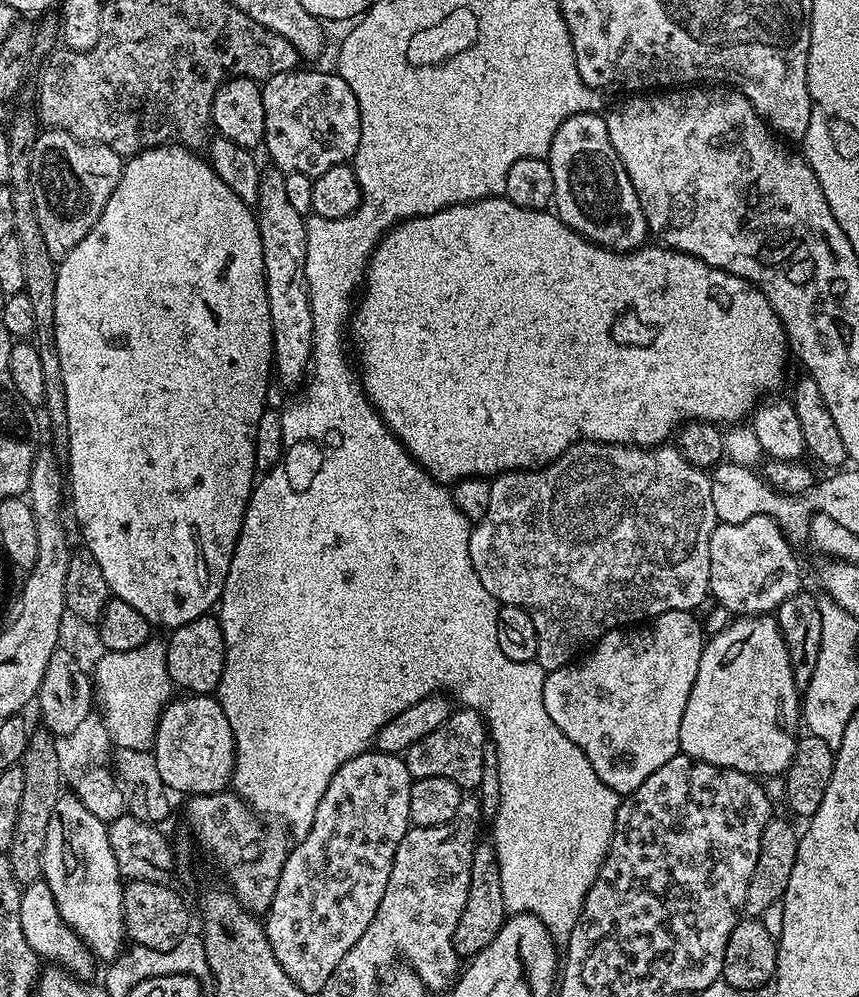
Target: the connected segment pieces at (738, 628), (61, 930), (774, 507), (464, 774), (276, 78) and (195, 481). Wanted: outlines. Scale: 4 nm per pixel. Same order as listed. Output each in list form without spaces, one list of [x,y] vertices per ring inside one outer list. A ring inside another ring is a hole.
[[[744,614],[733,624],[728,624],[717,636],[709,635],[704,645],[702,662],[698,662],[698,678],[694,678],[694,690],[690,690],[690,698],[686,702],[686,714],[682,714],[682,726],[680,727],[680,752],[685,756],[693,756],[707,764],[713,764],[719,768],[732,768],[735,772],[744,772],[753,778],[776,778],[787,773],[790,762],[796,753],[796,741],[798,731],[802,724],[802,692],[794,678],[794,670],[790,664],[790,654],[786,648],[786,642],[780,633],[780,627],[776,624],[775,615],[772,614]]]
[[[43,879],[27,885],[20,893],[20,917],[22,918],[22,934],[26,934],[26,942],[36,951],[37,957],[44,962],[55,962],[65,968],[73,976],[91,981],[98,967],[98,961],[84,941],[68,927],[62,918],[58,906],[54,902],[54,894],[50,894],[50,886]]]
[[[729,460],[723,461],[713,469],[711,482],[711,497],[719,523],[740,524],[752,516],[762,514],[771,517],[777,523],[789,542],[797,542],[796,540],[805,540],[806,542],[811,539],[812,519],[822,510],[818,503],[819,482],[813,483],[810,490],[804,491],[802,495],[786,495],[784,492],[778,492],[772,488],[749,465]]]
[[[461,707],[453,711],[448,720],[434,730],[434,734],[426,734],[422,742],[414,742],[414,746],[403,753],[403,757],[413,780],[450,778],[450,782],[462,790],[476,790],[482,782],[482,750],[489,740],[490,732],[484,717],[473,708]]]
[[[335,71],[274,74],[263,81],[262,106],[266,110],[262,148],[283,173],[297,172],[315,178],[326,174],[330,166],[349,163],[358,150],[358,98]]]
[[[170,143],[170,144],[161,144],[161,145],[160,145],[160,147],[159,147],[159,148],[147,148],[147,150],[146,150],[146,151],[144,151],[144,152],[137,152],[137,153],[136,153],[136,155],[135,155],[135,156],[129,156],[129,157],[127,157],[127,160],[126,160],[126,163],[125,163],[125,165],[124,165],[124,176],[123,176],[123,177],[122,177],[122,179],[121,179],[121,180],[120,180],[120,181],[119,181],[119,182],[118,182],[118,186],[117,186],[117,187],[116,187],[116,189],[115,189],[115,190],[114,190],[114,194],[110,194],[110,202],[106,202],[106,206],[105,206],[105,207],[104,207],[104,209],[103,209],[103,210],[102,210],[102,218],[98,218],[98,222],[94,222],[94,226],[93,226],[93,227],[92,227],[92,229],[91,229],[91,230],[90,230],[90,234],[86,234],[86,238],[82,238],[82,242],[78,242],[78,246],[74,246],[74,250],[70,250],[70,254],[66,254],[66,255],[65,255],[65,256],[64,256],[64,258],[63,258],[63,260],[61,260],[61,261],[59,261],[59,264],[58,264],[58,267],[57,267],[57,270],[56,270],[56,289],[55,289],[55,290],[54,290],[54,338],[55,338],[55,339],[56,339],[56,345],[57,345],[57,346],[58,346],[58,362],[62,362],[62,382],[63,382],[63,383],[64,383],[64,385],[65,385],[65,386],[66,386],[66,418],[67,418],[67,419],[68,419],[68,459],[67,459],[67,461],[66,461],[66,467],[68,467],[68,472],[67,472],[67,468],[66,468],[66,480],[67,480],[67,483],[68,483],[68,480],[69,480],[69,482],[70,482],[70,483],[72,483],[72,508],[73,508],[73,510],[74,510],[74,511],[76,511],[76,520],[77,520],[77,522],[78,522],[78,523],[80,523],[80,532],[81,532],[81,534],[82,534],[82,535],[84,535],[84,540],[82,540],[82,544],[83,544],[83,547],[85,547],[85,548],[88,548],[88,549],[89,549],[89,550],[90,550],[90,554],[94,554],[94,558],[98,558],[98,566],[102,566],[102,575],[104,575],[104,577],[105,577],[105,578],[106,578],[106,582],[107,582],[107,583],[108,583],[108,590],[109,590],[109,593],[111,593],[111,595],[112,595],[112,596],[113,596],[113,597],[115,597],[115,599],[118,599],[118,600],[121,600],[121,601],[122,601],[122,602],[130,602],[130,606],[134,606],[134,610],[138,610],[138,614],[142,614],[142,615],[143,615],[143,616],[145,616],[145,618],[147,618],[147,619],[148,619],[148,622],[149,622],[149,624],[151,624],[151,625],[153,625],[153,626],[159,626],[159,624],[161,624],[161,626],[162,626],[162,627],[164,627],[164,628],[165,628],[165,630],[171,630],[171,629],[174,629],[174,628],[177,628],[177,627],[178,627],[178,626],[182,626],[182,625],[183,625],[183,624],[185,624],[185,623],[186,623],[186,622],[194,622],[194,618],[198,618],[198,617],[199,617],[199,616],[207,616],[207,615],[209,615],[209,613],[211,613],[211,612],[212,612],[212,611],[213,611],[213,609],[215,609],[215,608],[216,608],[216,607],[217,607],[217,604],[218,604],[218,601],[219,601],[219,599],[220,599],[220,595],[221,595],[221,594],[222,594],[222,590],[223,590],[223,589],[224,589],[224,583],[225,583],[225,582],[226,582],[226,574],[227,574],[227,573],[228,573],[228,571],[229,571],[229,570],[230,570],[230,558],[231,558],[231,557],[232,557],[232,555],[233,555],[233,554],[234,554],[234,546],[235,546],[235,545],[236,545],[236,539],[237,539],[237,538],[238,538],[238,534],[239,534],[239,533],[240,533],[240,531],[241,531],[241,530],[242,530],[242,522],[243,522],[243,521],[244,521],[244,515],[245,515],[245,514],[246,514],[246,506],[247,506],[247,505],[248,505],[248,499],[250,499],[250,497],[252,497],[252,490],[253,490],[253,487],[254,487],[254,481],[255,481],[255,480],[256,480],[256,479],[257,479],[257,476],[258,476],[258,471],[257,471],[257,472],[256,472],[256,427],[258,427],[258,426],[259,426],[259,424],[260,424],[260,419],[262,419],[262,418],[263,418],[263,416],[264,416],[264,399],[266,399],[266,398],[267,398],[267,396],[268,396],[268,376],[269,376],[269,380],[270,380],[270,373],[271,373],[271,372],[272,372],[272,371],[273,371],[273,368],[274,368],[274,365],[273,365],[273,362],[272,362],[272,327],[271,327],[271,326],[270,326],[270,306],[269,306],[269,305],[268,305],[268,299],[267,299],[267,298],[266,298],[266,282],[265,282],[265,281],[264,281],[264,263],[263,263],[263,262],[262,262],[262,238],[261,238],[261,237],[260,237],[260,226],[259,226],[259,223],[258,223],[258,216],[257,216],[257,213],[256,213],[256,212],[255,212],[255,211],[253,211],[253,209],[252,209],[252,208],[251,208],[251,207],[250,207],[250,206],[249,206],[249,204],[247,204],[247,203],[246,203],[246,202],[242,202],[242,198],[238,198],[238,194],[234,194],[234,190],[230,190],[230,186],[226,186],[226,182],[222,182],[222,178],[218,178],[218,174],[217,174],[217,173],[216,173],[216,172],[215,172],[215,171],[214,171],[214,169],[213,169],[213,168],[212,168],[212,165],[211,165],[211,163],[209,163],[209,161],[208,161],[208,160],[207,160],[207,159],[205,159],[205,157],[204,157],[204,156],[203,156],[203,155],[200,155],[200,154],[197,154],[197,153],[196,153],[196,152],[195,152],[195,151],[193,151],[193,149],[190,149],[190,148],[186,148],[186,147],[183,147],[183,146],[181,146],[181,145],[179,145],[179,144],[173,144],[173,143]]]

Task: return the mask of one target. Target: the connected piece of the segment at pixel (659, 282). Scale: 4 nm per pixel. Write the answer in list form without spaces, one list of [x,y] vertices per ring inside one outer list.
[[[487,196],[484,200],[472,200],[469,204],[455,204],[449,208],[438,210],[429,216],[414,216],[411,220],[402,220],[395,228],[385,232],[380,238],[380,245],[372,252],[372,258],[368,262],[366,283],[362,288],[362,295],[358,300],[358,307],[350,320],[350,336],[360,343],[360,364],[358,360],[358,375],[364,393],[367,394],[369,402],[376,407],[376,413],[384,419],[387,426],[402,442],[402,446],[420,465],[426,469],[434,479],[445,486],[451,486],[457,480],[466,480],[472,477],[492,478],[502,472],[515,472],[517,470],[531,470],[545,464],[551,464],[568,451],[569,446],[585,438],[594,440],[598,444],[628,444],[628,424],[636,424],[636,416],[644,416],[644,424],[660,424],[660,416],[668,416],[668,424],[677,429],[685,422],[703,422],[717,426],[732,426],[749,415],[757,407],[758,401],[767,392],[772,392],[784,380],[784,367],[790,360],[790,345],[788,335],[784,333],[784,326],[778,314],[770,306],[770,302],[753,288],[748,280],[738,278],[721,268],[710,266],[698,258],[694,258],[685,252],[677,252],[674,248],[667,246],[656,246],[660,248],[648,248],[641,246],[632,252],[614,252],[610,248],[603,248],[600,244],[594,244],[591,240],[585,240],[579,236],[570,226],[560,221],[560,217],[552,210],[530,210],[510,202],[508,197]]]

